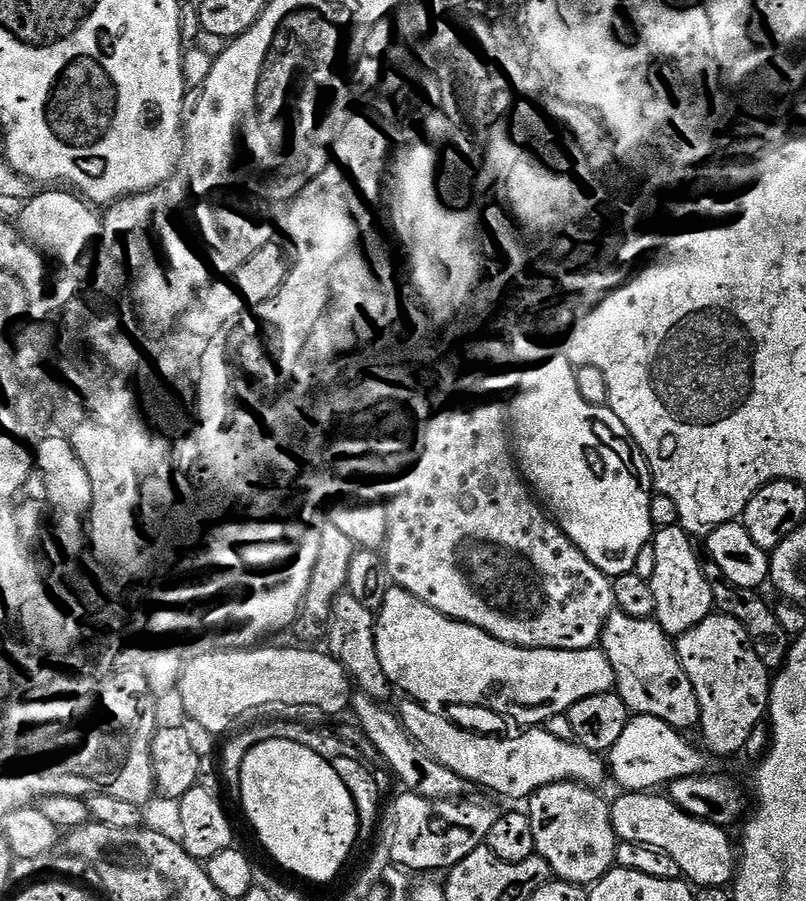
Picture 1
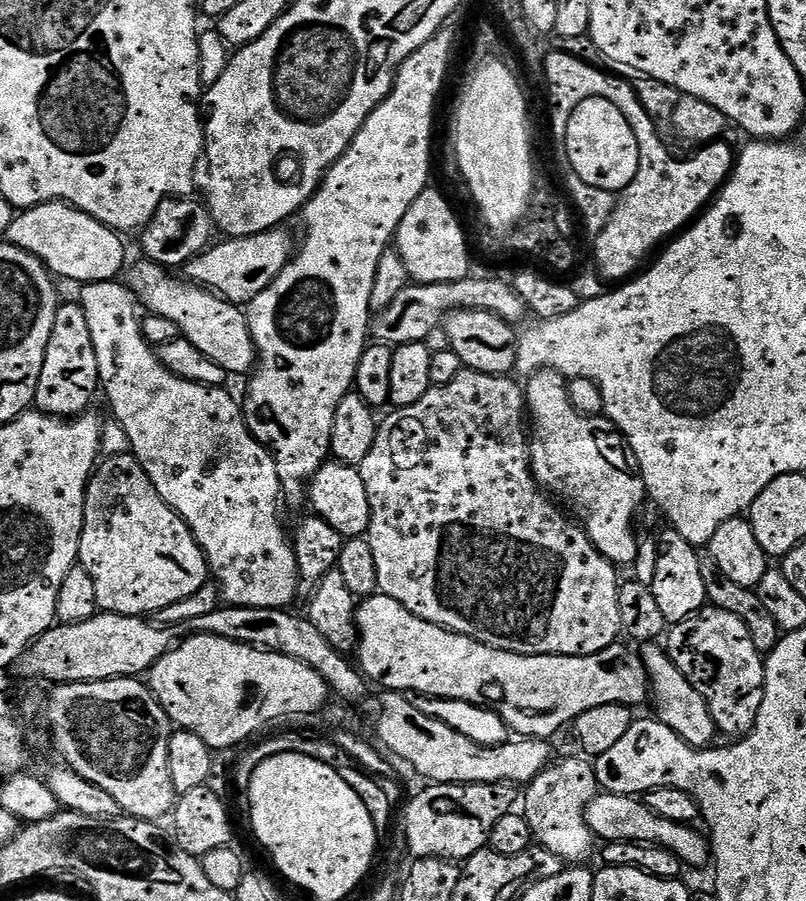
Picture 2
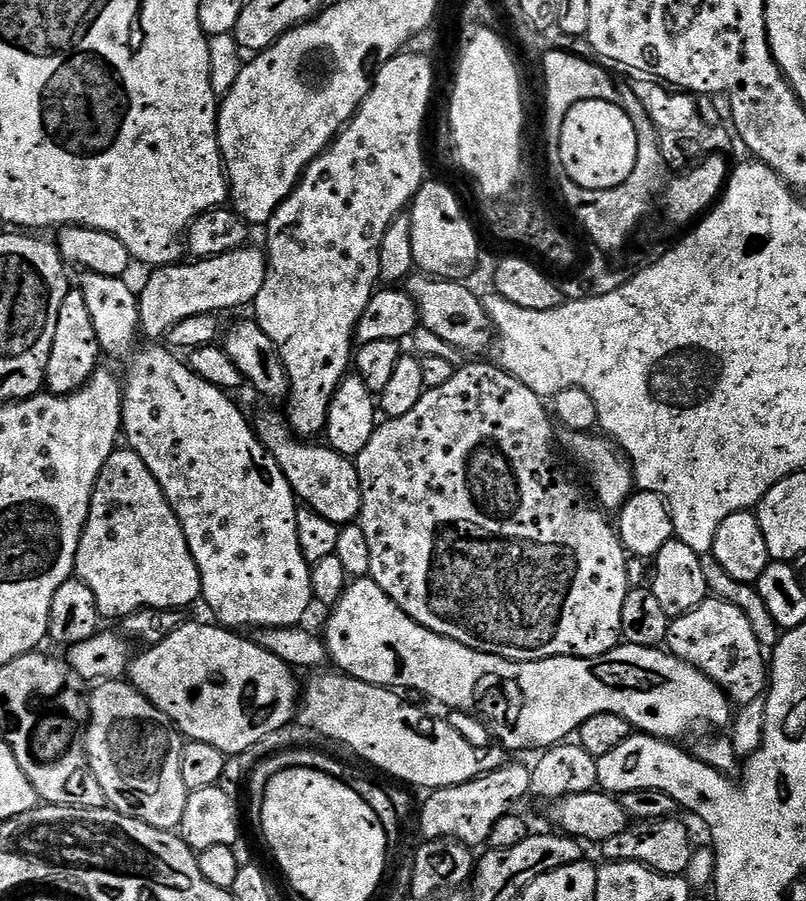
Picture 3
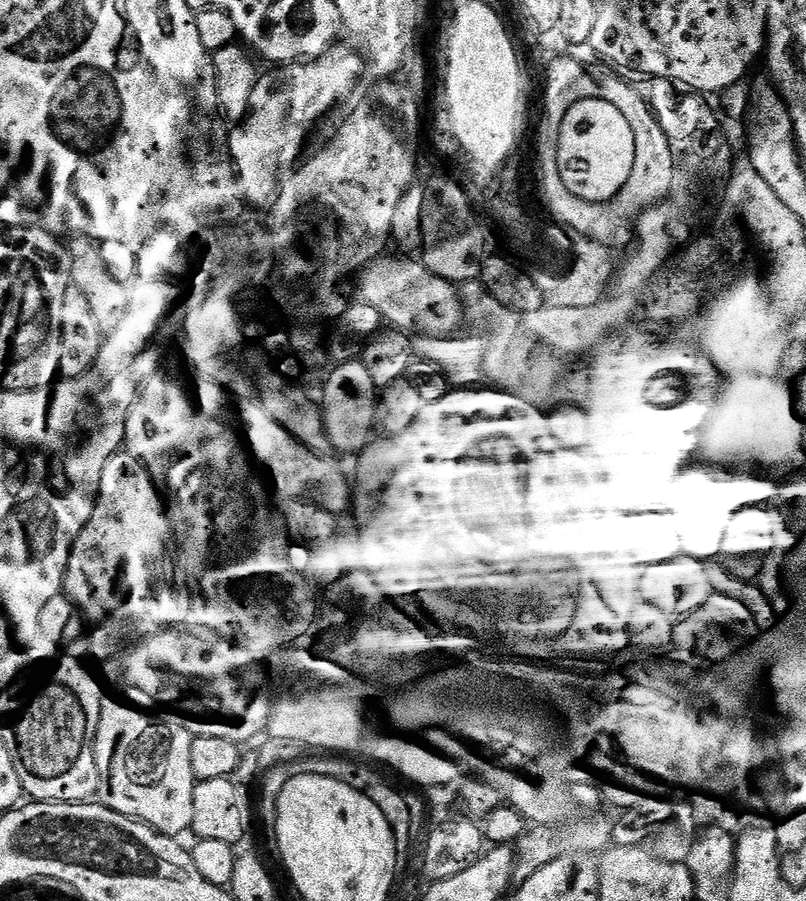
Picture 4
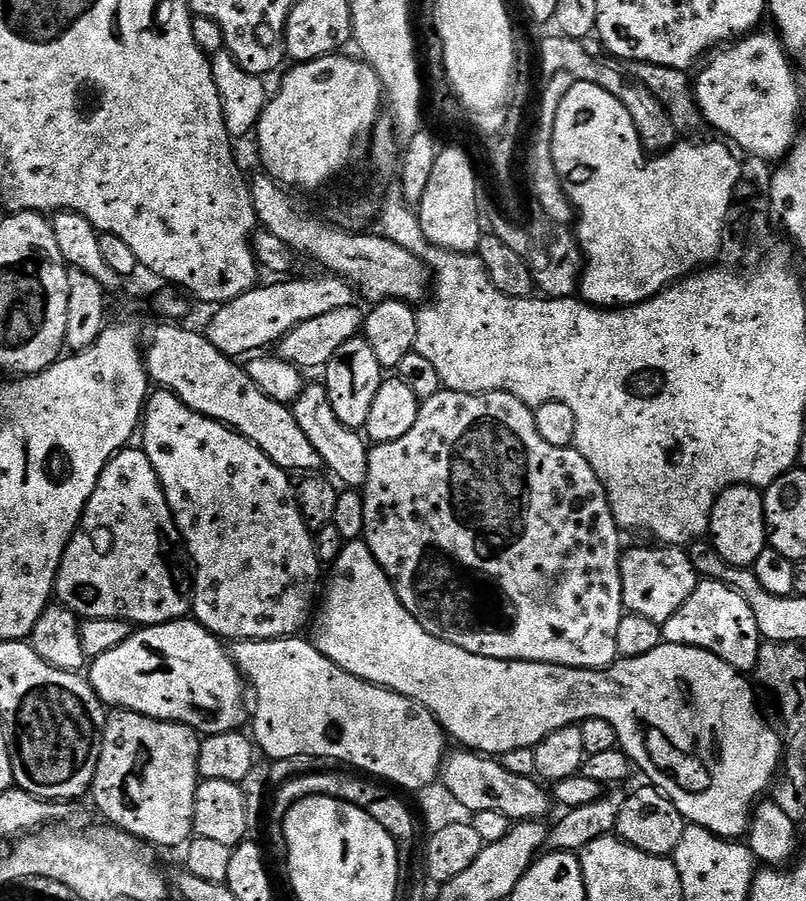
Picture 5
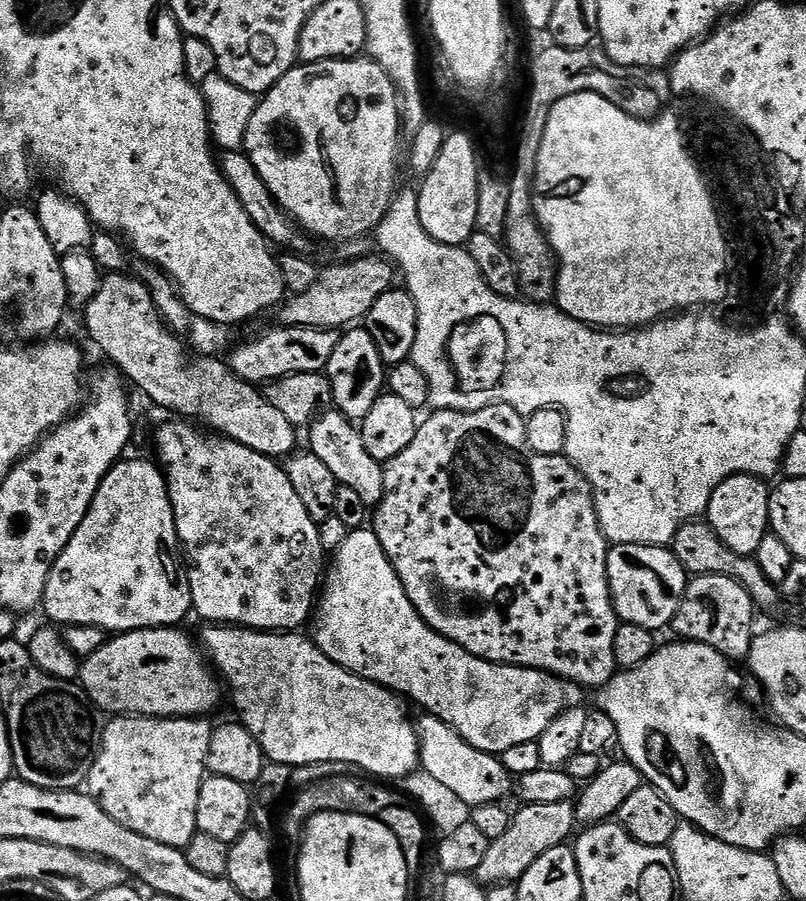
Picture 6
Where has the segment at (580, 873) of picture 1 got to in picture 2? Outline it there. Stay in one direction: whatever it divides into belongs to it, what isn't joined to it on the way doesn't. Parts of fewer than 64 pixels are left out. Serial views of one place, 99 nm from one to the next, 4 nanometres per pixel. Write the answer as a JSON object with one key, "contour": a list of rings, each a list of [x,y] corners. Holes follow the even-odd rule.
{"contour":[[[568,756],[565,760],[549,763],[522,792],[522,815],[526,822],[530,822],[533,841],[550,850],[550,854],[558,854],[558,858],[568,866],[587,865],[592,851],[598,848],[596,835],[586,822],[586,810],[601,791],[601,786],[596,777],[595,763],[580,756]]]}

